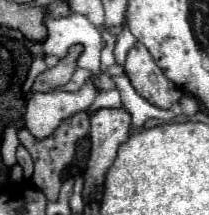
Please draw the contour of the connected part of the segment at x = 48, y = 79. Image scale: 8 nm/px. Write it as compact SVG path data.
M81 45L71 47L71 51L69 51L67 57L63 57L55 67L43 71L43 73L35 79L35 83L33 83L33 87L31 87L31 93L35 93L35 91L53 91L53 89L57 89L57 87L63 87L63 85L71 79L73 71L75 71L77 57L79 57L81 51L83 51Z

